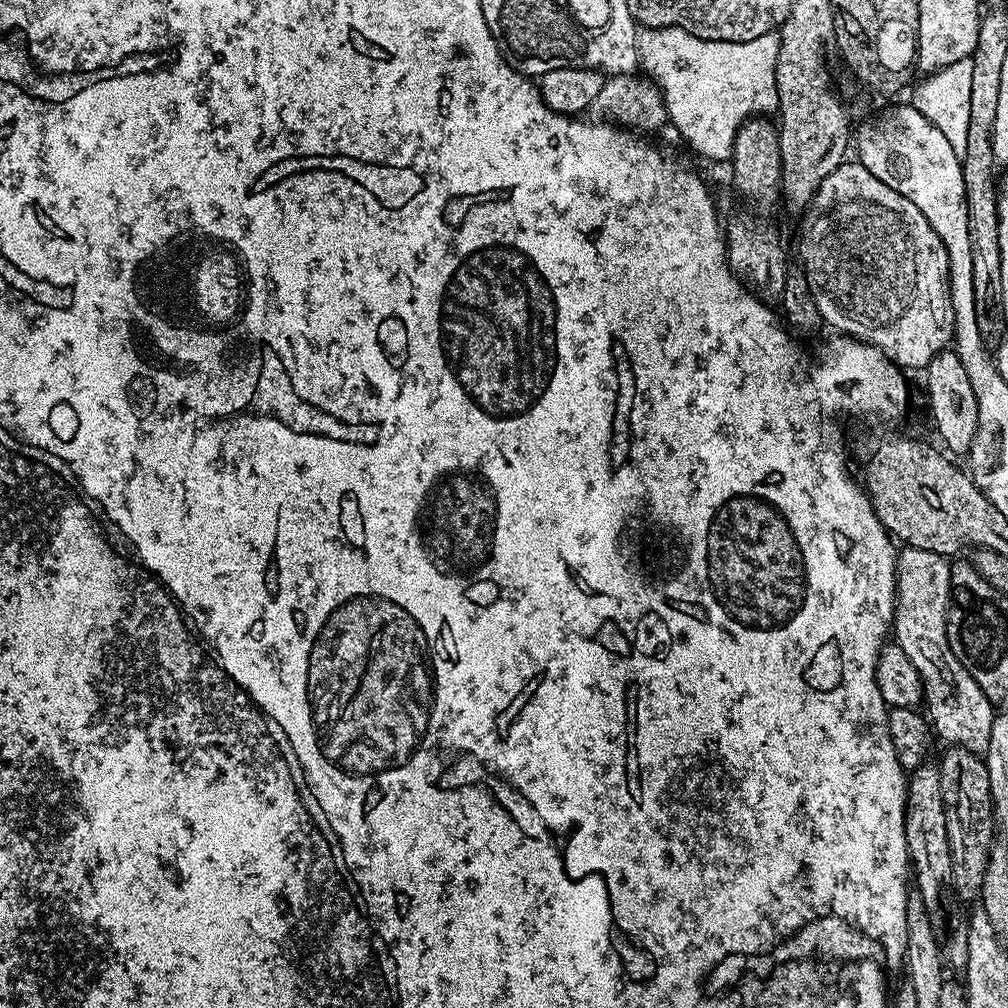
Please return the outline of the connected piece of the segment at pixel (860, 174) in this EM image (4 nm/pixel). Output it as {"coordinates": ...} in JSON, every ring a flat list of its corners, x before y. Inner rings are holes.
{"coordinates":[[845,162,838,166,838,170,834,170,834,174,830,174,830,178,826,178,826,182,822,182,822,186,818,186,814,198,803,209,803,212,804,221,800,224,800,261,798,264,808,283,808,294,814,306,818,306,821,321,827,327,829,324,830,327,837,328,840,331,837,333,845,337,862,340,866,344,873,344,874,347,880,348,885,356,901,370,927,369,928,363,953,343,956,319,952,313,952,299,948,289,948,255,944,249,944,243,940,241,938,234,930,226,930,222,926,222,922,210,918,210,918,206,914,206,914,202,907,200,898,190,890,190,886,182,874,178,874,174,866,170,866,166,862,166,859,162,852,162,852,164]]}

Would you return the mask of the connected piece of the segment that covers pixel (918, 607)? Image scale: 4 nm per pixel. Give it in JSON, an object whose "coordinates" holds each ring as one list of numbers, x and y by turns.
{"coordinates":[[901,547,896,558,896,602,894,643,914,662,924,683,923,703,928,704,930,728,949,745,977,754,987,753,990,730,994,730,997,709,982,694,982,686,970,678,970,670,954,658,948,641,948,607,952,605,952,564,927,550]]}

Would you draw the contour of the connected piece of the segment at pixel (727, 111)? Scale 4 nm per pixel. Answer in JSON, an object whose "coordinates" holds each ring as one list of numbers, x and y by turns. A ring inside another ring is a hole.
{"coordinates":[[640,28,636,34,639,67,645,68,643,71,660,87,671,127,680,131,681,138,698,155,724,162,731,161,736,135,746,121,778,109,776,63,779,49,779,31,767,32,750,42,703,40,691,36,684,28]]}

